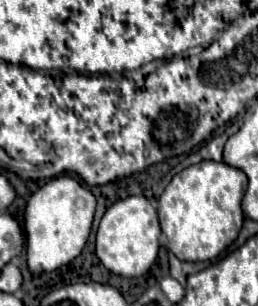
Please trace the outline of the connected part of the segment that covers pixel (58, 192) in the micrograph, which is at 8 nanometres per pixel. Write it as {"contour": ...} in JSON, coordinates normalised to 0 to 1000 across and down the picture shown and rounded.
{"contour":[[[233,572],[194,585],[109,650],[93,676],[93,775],[101,775],[101,859],[124,899],[194,892],[240,866],[264,866],[326,814],[357,709],[372,683],[364,637],[302,598],[287,578]]]}

